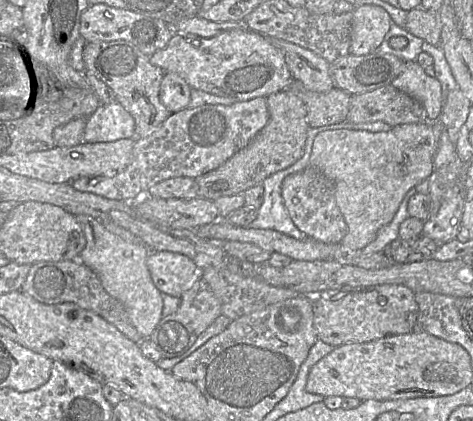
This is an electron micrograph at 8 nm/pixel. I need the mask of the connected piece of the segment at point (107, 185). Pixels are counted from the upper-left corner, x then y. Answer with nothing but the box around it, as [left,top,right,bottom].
[71,97,267,202]

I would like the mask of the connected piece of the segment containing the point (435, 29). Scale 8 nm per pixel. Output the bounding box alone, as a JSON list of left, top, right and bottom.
[404,6,442,46]

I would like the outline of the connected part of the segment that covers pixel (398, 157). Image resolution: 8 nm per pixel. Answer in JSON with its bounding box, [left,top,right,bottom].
[308,120,442,251]

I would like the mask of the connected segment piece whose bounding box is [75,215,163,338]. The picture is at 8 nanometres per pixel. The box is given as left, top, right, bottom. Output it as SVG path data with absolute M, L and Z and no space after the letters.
M76 215L86 237L80 262L93 270L109 295L126 309L131 323L143 338L149 338L162 319L162 292L152 281L147 267L150 250L144 244L130 243L109 232L101 220L88 215Z

